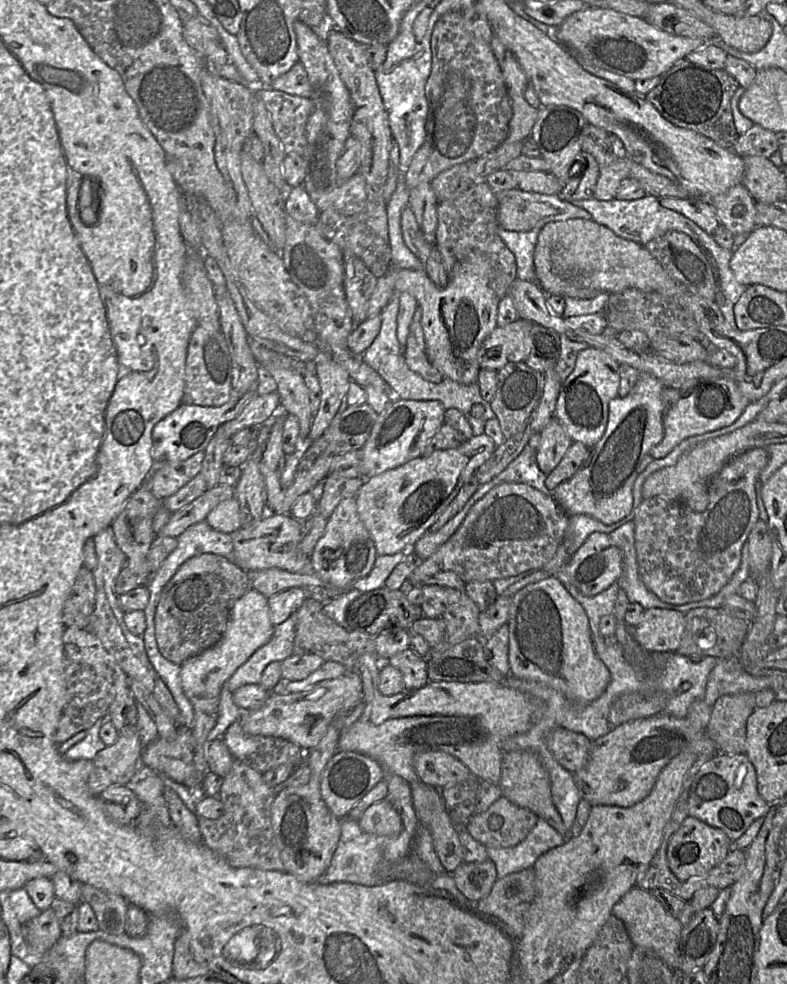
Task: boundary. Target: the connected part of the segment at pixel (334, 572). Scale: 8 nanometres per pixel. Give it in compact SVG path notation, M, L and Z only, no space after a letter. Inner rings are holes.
M355 497L343 499L327 519L325 531L309 559L314 572L335 589L345 591L356 580L367 576L377 557L375 545L359 518Z

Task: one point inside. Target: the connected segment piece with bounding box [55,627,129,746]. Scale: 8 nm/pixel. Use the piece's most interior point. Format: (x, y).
(93, 677)

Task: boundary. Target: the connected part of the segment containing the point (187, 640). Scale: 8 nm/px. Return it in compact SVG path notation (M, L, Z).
M211 553L187 560L164 587L155 611L155 638L164 658L182 665L222 638L235 602L251 588L247 572Z

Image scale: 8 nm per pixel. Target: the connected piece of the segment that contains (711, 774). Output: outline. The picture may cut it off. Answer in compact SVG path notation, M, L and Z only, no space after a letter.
M716 754L697 772L689 787L689 816L721 829L734 842L770 809L757 789L756 771L745 754Z

